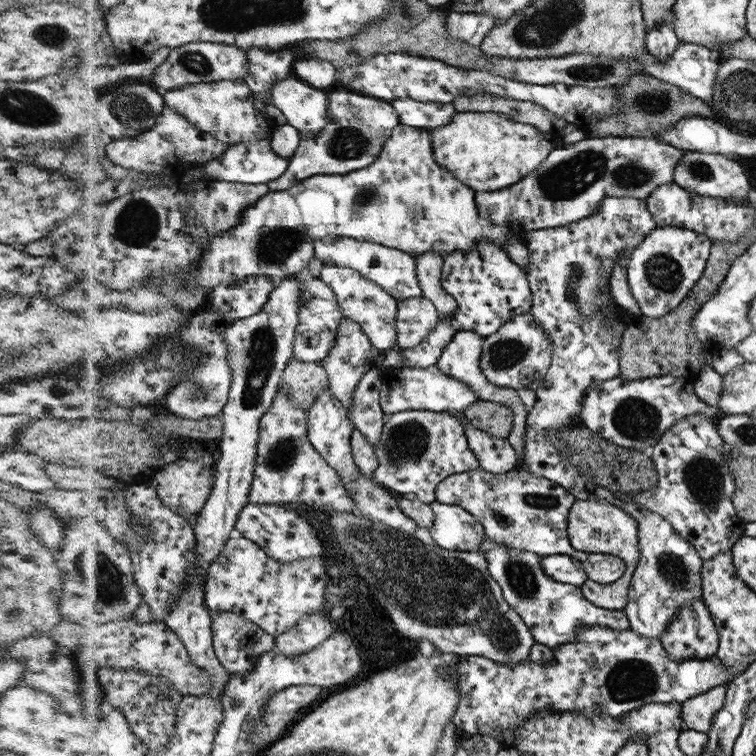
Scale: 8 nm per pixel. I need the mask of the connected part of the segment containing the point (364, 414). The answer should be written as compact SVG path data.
M377 367L372 368L357 385L353 406L350 407L350 419L354 423L354 428L364 434L373 448L376 448L376 443L380 441L387 419L380 404L380 392L384 379L382 370Z

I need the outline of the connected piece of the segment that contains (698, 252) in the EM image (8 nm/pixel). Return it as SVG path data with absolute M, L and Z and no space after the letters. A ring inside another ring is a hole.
M657 226L645 241L631 252L628 260L628 285L642 315L667 316L688 298L705 273L712 255L712 241L704 233L675 226Z

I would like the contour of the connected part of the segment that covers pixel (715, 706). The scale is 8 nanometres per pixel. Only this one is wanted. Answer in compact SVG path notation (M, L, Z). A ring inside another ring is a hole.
M717 686L681 703L683 718L688 729L706 734L710 731L714 716L724 704L726 690L726 686Z

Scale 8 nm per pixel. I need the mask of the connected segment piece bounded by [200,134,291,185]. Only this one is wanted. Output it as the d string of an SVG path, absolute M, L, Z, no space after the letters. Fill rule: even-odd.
M271 134L270 137L264 137L264 139L229 145L229 149L224 154L200 167L206 174L210 174L210 177L218 181L259 185L270 184L273 180L280 179L289 170L290 162L290 157L283 157L274 151Z

